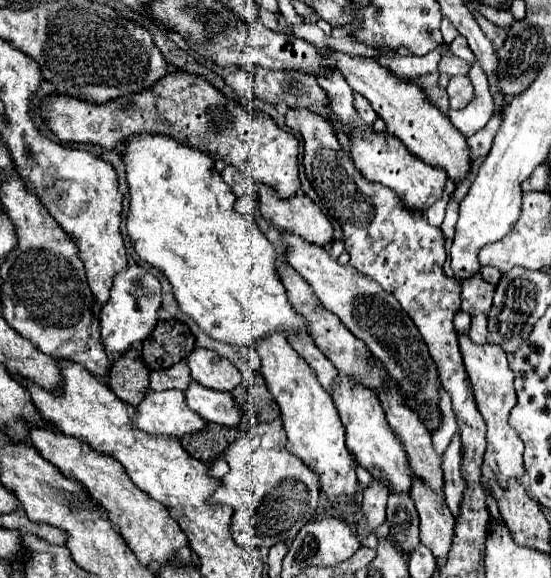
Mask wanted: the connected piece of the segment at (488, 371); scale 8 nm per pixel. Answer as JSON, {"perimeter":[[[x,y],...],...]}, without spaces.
{"perimeter":[[[460,334],[458,340],[460,340],[460,352],[462,352],[462,358],[464,358],[464,366],[466,366],[468,378],[470,378],[472,388],[474,388],[478,410],[484,416],[486,426],[488,426],[488,434],[486,434],[488,448],[484,452],[484,464],[490,466],[490,470],[496,476],[496,482],[502,488],[506,488],[508,480],[512,480],[512,478],[520,480],[526,472],[524,470],[524,460],[522,460],[524,442],[516,434],[516,430],[508,426],[508,414],[516,406],[514,374],[510,370],[506,352],[500,346],[494,346],[494,344],[478,346],[478,344],[470,342],[470,338],[464,336],[464,334]]]}

